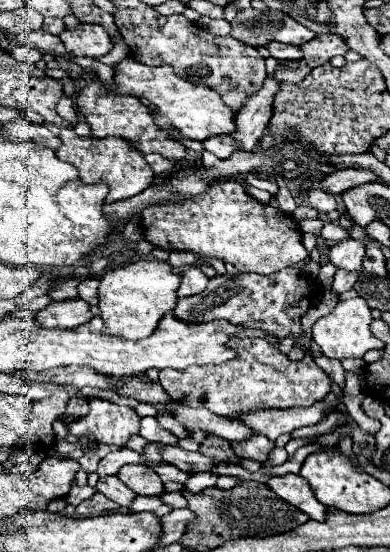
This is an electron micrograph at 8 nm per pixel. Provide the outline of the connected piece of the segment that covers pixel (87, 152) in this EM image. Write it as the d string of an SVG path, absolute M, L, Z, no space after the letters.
M68 124L60 130L58 138L62 140L62 144L54 150L54 154L64 162L74 164L82 176L82 182L94 184L94 182L104 180L110 186L110 192L106 196L106 204L126 200L126 198L140 194L156 178L152 168L146 164L144 156L140 156L140 152L122 136L106 136L106 138L94 138L92 134L78 136L74 132L74 126Z

